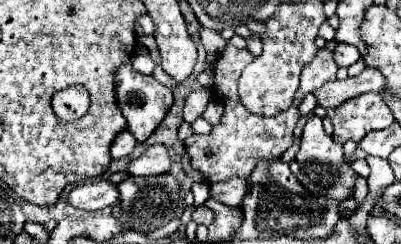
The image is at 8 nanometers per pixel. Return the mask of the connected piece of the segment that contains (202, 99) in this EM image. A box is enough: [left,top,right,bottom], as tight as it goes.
[184,89,210,123]

